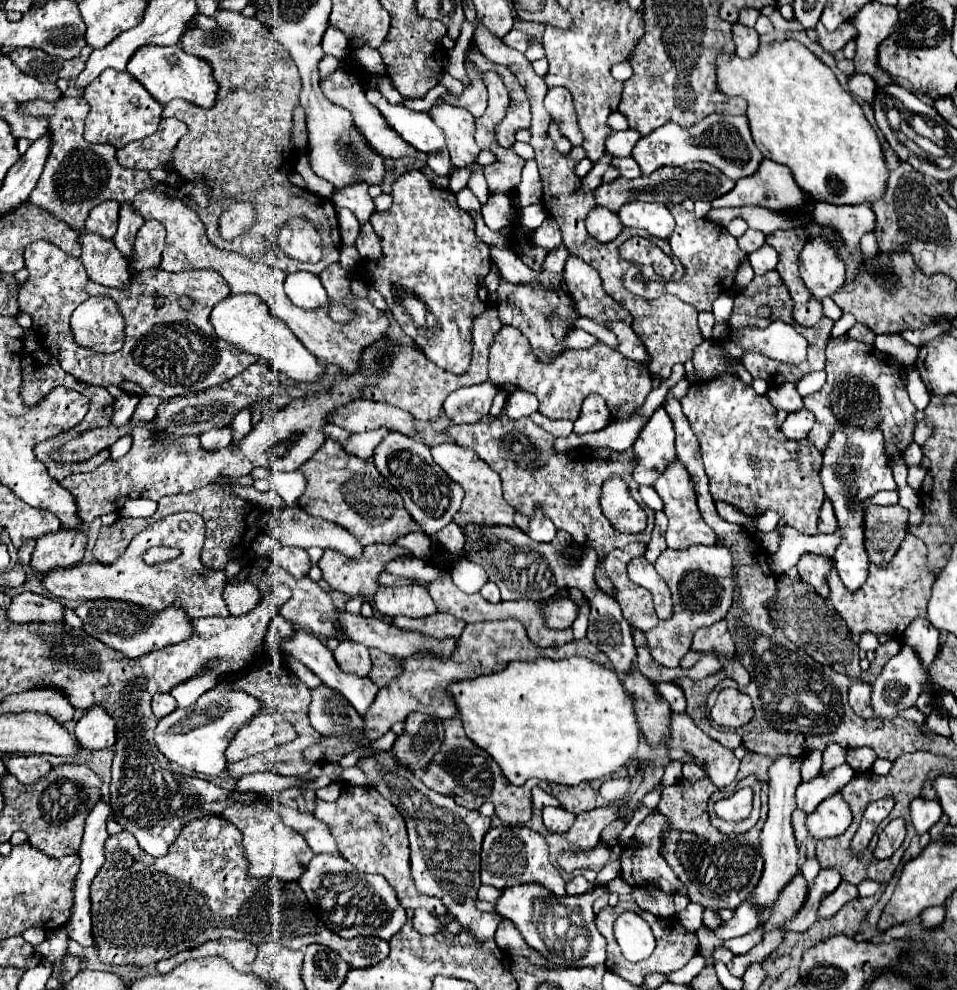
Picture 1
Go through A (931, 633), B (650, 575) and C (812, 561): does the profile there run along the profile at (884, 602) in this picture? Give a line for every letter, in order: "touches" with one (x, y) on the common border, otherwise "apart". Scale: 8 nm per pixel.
A: touches (909, 625)
B: apart
C: touches (827, 582)

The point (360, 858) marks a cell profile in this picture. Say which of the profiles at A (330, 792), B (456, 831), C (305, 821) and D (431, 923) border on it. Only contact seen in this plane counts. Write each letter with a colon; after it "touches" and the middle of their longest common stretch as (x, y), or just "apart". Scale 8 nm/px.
A: touches (334, 799)
B: touches (409, 850)
C: touches (329, 831)
D: touches (423, 907)

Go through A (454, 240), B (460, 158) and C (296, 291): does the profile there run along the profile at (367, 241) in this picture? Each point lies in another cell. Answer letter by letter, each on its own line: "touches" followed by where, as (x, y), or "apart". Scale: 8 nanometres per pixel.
A: touches (380, 244)
B: apart
C: apart

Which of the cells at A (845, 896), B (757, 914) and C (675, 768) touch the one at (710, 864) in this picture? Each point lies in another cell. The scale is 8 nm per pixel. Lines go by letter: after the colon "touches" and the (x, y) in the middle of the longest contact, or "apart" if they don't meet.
A: apart
B: touches (739, 904)
C: touches (671, 785)

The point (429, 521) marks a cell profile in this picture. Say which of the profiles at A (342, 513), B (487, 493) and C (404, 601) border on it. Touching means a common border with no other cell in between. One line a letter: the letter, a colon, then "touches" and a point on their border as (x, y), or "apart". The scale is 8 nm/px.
A: touches (399, 495)
B: touches (453, 481)
C: apart

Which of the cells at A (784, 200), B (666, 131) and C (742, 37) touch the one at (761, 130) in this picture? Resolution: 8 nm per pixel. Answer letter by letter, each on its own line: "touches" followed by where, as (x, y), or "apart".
A: touches (789, 171)
B: touches (753, 138)
C: touches (747, 56)

